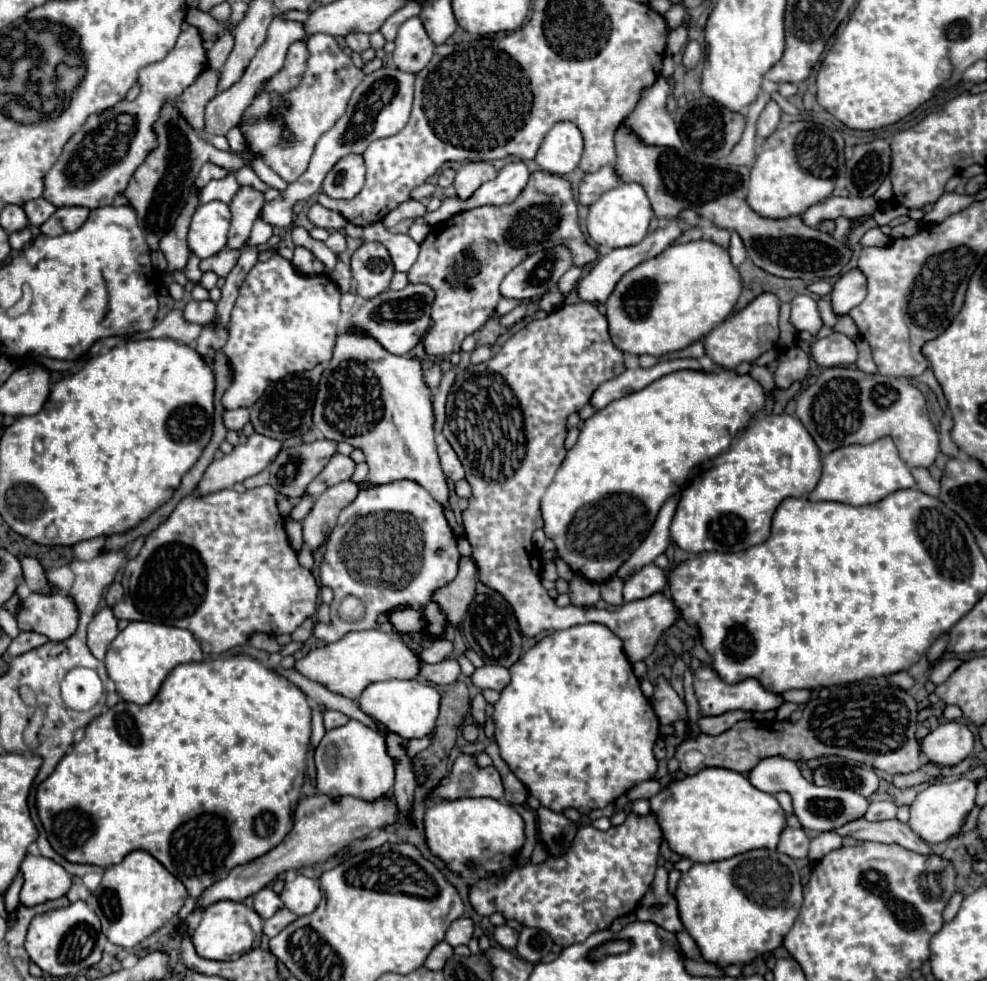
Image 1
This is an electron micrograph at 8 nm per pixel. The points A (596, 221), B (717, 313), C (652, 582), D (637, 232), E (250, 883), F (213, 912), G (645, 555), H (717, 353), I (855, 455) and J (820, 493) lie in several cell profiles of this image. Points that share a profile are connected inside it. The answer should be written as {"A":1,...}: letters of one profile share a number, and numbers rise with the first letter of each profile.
{"A":1,"B":2,"C":3,"D":1,"E":4,"F":5,"G":6,"H":7,"I":8,"J":8}

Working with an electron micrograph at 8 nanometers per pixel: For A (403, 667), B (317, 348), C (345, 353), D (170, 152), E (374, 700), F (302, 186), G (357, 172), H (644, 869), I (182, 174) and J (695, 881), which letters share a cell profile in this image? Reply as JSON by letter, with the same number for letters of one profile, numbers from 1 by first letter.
{"A":1,"B":2,"C":3,"D":4,"E":5,"F":6,"G":7,"H":8,"I":4,"J":9}

